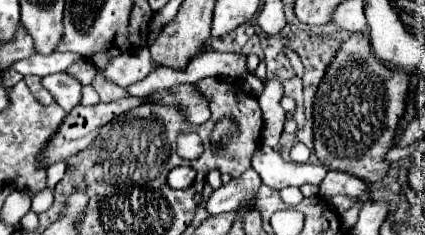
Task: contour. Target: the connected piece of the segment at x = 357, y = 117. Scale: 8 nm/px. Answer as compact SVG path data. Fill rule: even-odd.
M352 34L344 40L314 96L314 152L318 160L338 160L342 172L358 176L366 184L380 182L388 172L384 154L390 150L402 118L408 86L406 72L392 70L372 54L368 34Z

